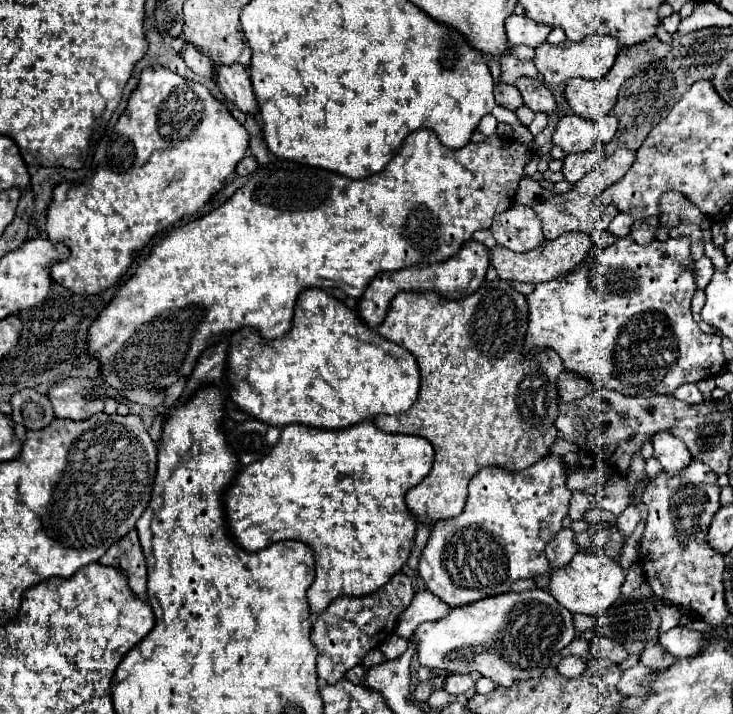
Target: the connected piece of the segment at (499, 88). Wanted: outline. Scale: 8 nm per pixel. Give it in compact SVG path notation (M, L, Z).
M496 84L494 88L494 94L496 94L496 104L504 106L504 108L510 108L510 110L516 110L518 106L522 106L522 98L520 98L520 92L516 86L512 84Z

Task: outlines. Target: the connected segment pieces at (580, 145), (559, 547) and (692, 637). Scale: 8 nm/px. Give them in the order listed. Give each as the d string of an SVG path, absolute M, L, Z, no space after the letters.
M568 114L558 122L552 142L560 146L566 154L584 152L592 148L596 142L610 142L616 130L618 130L618 118L612 114L598 118L598 122L590 122L588 118Z
M562 528L546 546L546 556L552 568L566 566L576 552L578 546L574 546L574 532L570 528Z
M674 626L668 632L660 634L660 644L672 654L672 656L690 656L700 652L702 634L688 628L688 626Z

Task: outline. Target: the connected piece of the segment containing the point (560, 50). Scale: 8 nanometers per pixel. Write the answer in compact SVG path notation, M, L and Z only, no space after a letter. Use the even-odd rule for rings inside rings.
M590 34L580 42L570 42L564 40L560 44L540 44L536 48L536 56L534 56L534 64L538 68L538 74L544 78L544 82L548 86L558 86L564 84L568 78L586 78L586 80L598 80L604 74L608 74L608 70L612 68L616 56L618 56L620 44L616 38L610 38L606 34Z

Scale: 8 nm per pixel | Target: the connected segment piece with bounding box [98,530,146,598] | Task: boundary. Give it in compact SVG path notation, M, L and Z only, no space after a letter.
M130 530L126 538L114 542L114 546L110 546L110 550L106 550L106 554L98 562L102 562L104 566L114 566L124 570L128 574L130 588L140 598L146 598L146 560L136 530Z

